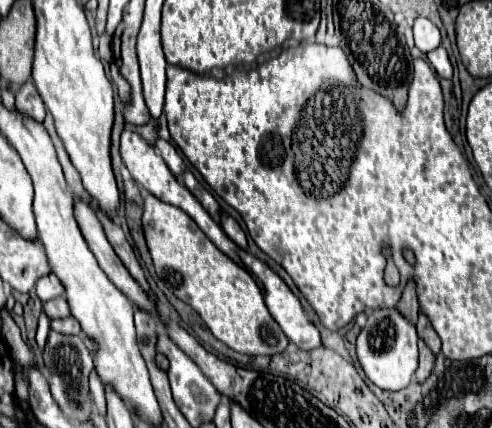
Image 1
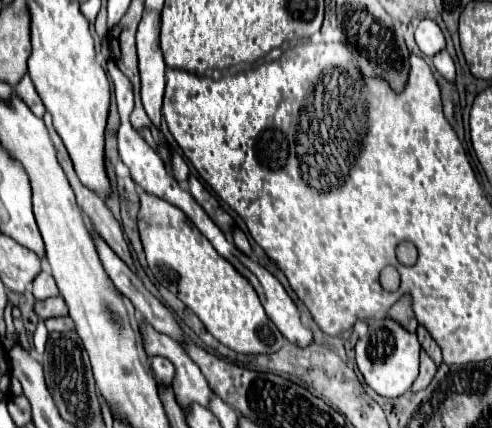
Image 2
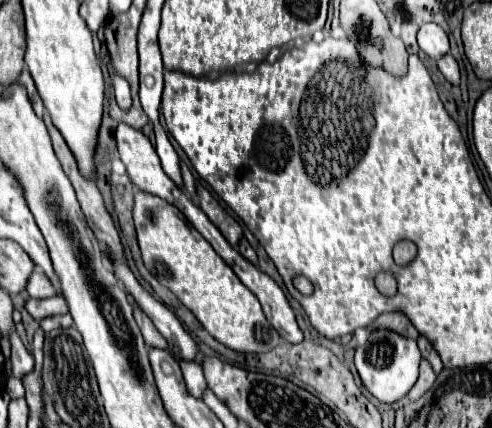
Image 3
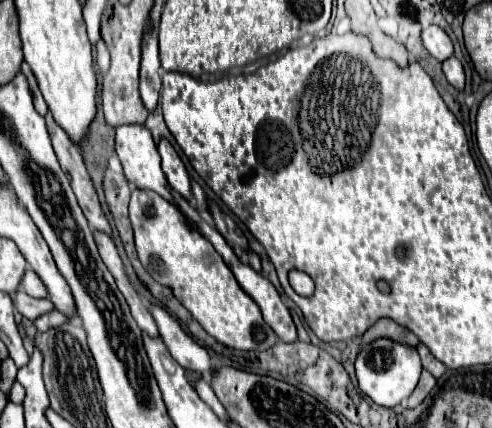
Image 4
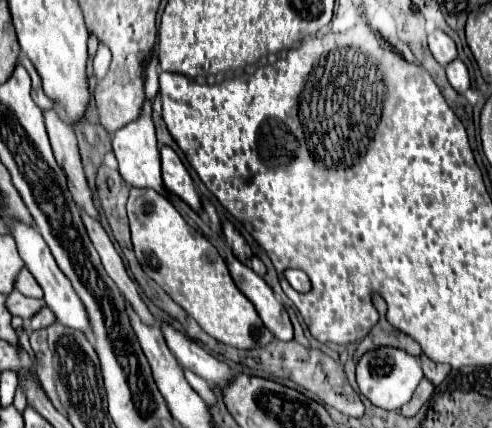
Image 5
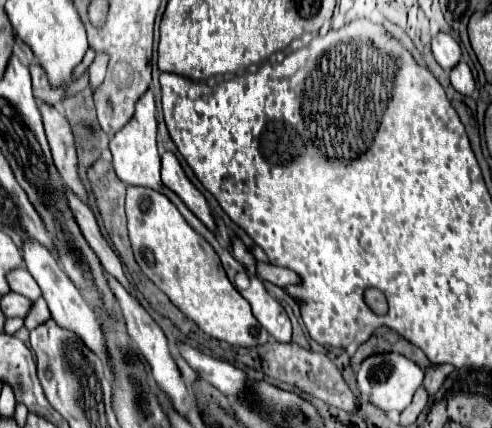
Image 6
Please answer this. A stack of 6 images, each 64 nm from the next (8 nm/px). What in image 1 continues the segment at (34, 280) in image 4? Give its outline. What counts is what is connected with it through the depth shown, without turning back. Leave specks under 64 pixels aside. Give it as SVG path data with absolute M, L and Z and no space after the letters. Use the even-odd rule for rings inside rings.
M48 274L48 276L42 276L38 282L36 282L36 296L46 302L46 300L52 300L56 296L64 296L64 286L60 284L60 280L54 276L54 274Z

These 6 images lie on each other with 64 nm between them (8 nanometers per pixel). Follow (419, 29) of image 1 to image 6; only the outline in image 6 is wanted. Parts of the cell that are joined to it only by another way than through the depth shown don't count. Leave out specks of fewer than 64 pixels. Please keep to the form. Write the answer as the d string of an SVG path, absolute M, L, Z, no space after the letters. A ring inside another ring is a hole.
M442 32L432 40L432 54L446 72L450 72L460 62L462 56L460 44L450 34L442 34Z

